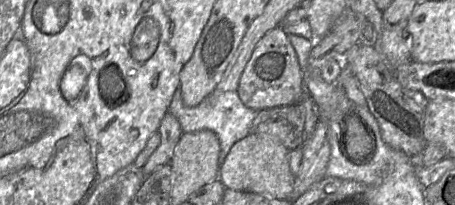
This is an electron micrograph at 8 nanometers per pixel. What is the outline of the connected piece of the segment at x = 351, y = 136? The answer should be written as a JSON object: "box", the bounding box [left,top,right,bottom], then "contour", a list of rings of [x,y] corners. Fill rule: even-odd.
{"box":[344,115,373,160],"contour":[[[348,115],[344,119],[344,154],[350,159],[361,160],[373,154],[371,140],[366,126],[357,115]]]}

